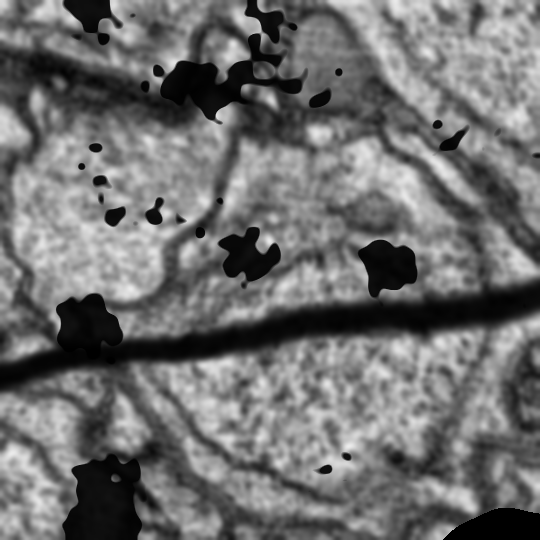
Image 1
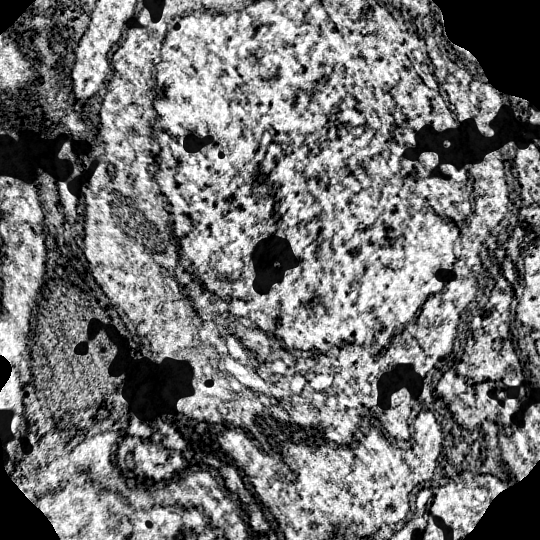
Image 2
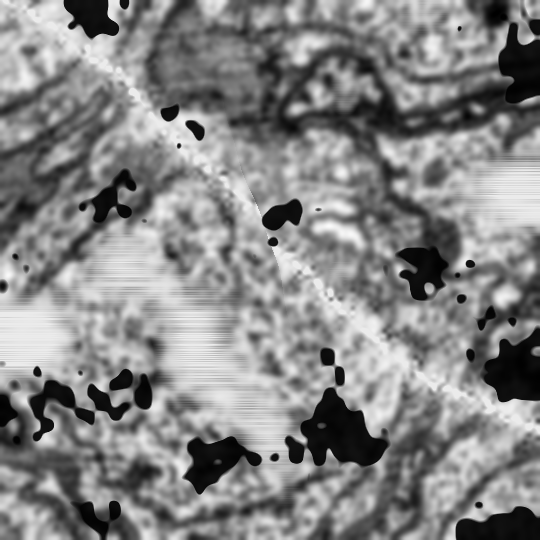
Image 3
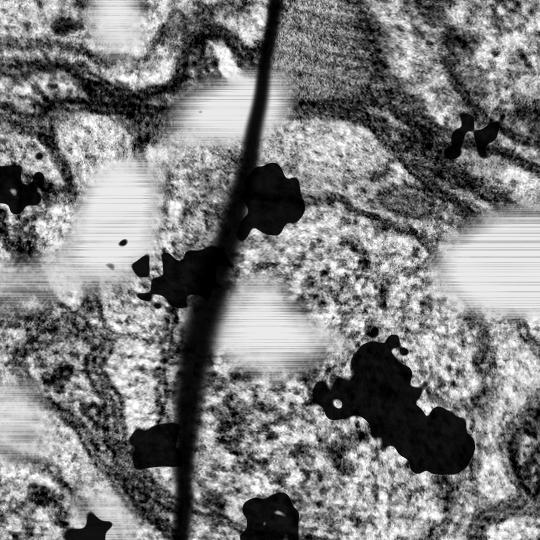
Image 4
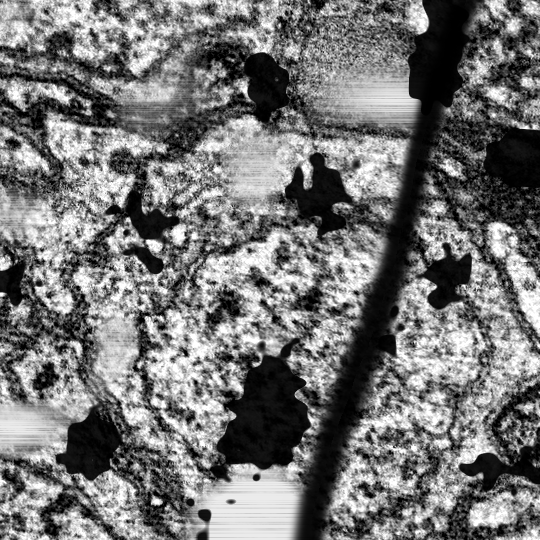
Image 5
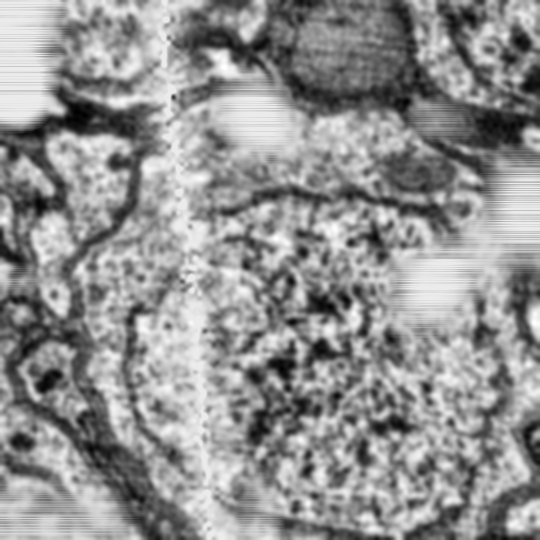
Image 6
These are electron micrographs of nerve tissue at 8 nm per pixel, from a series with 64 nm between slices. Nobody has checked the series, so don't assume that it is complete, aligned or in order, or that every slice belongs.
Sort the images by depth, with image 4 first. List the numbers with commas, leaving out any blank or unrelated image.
4, 6, 5, 2, 3, 1

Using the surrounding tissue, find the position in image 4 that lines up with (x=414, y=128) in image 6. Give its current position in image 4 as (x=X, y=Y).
(x=392, y=151)

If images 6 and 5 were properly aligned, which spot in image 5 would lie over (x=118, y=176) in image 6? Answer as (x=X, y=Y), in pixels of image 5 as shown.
(x=122, y=176)

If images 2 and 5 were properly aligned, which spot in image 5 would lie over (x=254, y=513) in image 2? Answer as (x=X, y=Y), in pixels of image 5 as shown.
(x=107, y=110)

